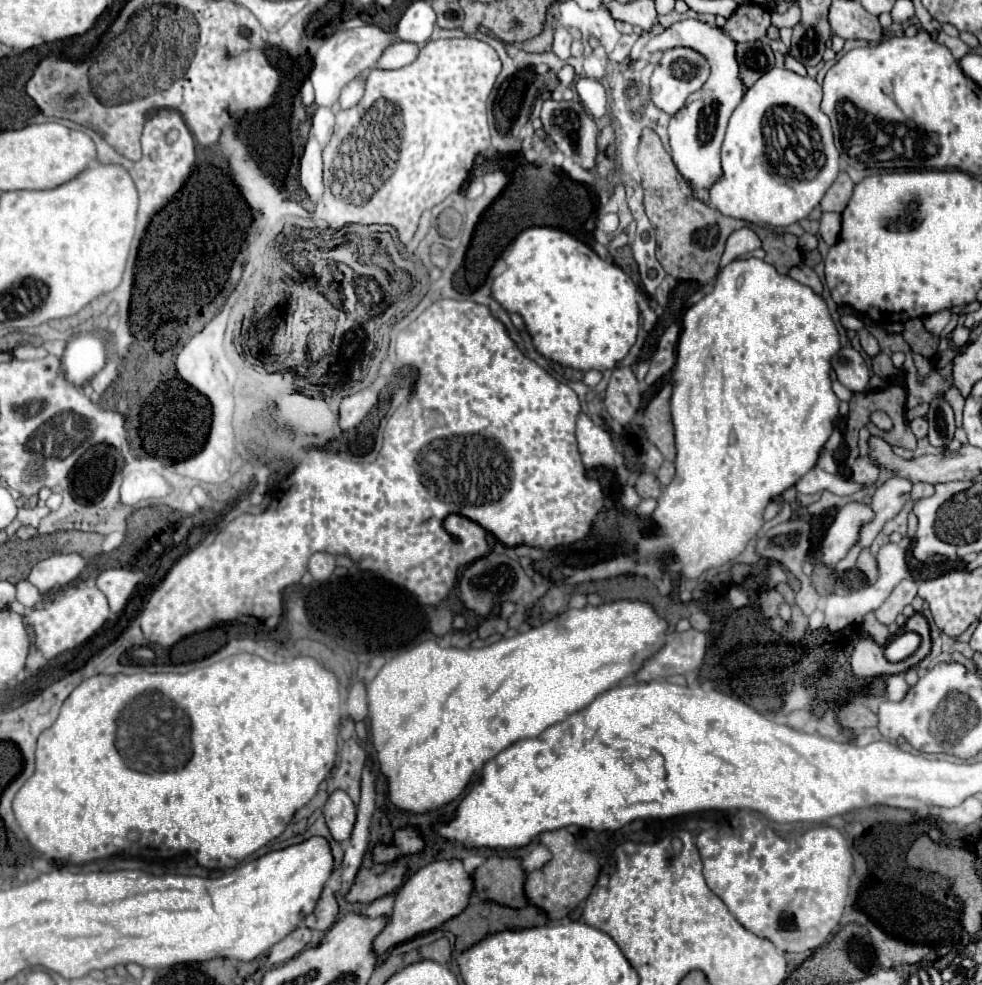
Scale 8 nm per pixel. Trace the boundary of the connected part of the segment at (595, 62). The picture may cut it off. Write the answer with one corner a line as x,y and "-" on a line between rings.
587,56
585,58
585,76
587,78
603,78
605,76
605,66
607,66
607,60
605,58
597,58
597,56

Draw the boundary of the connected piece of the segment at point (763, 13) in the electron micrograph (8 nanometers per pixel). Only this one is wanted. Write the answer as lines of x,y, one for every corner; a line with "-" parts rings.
755,2
741,4
733,16
727,18
725,32
735,40
735,42
751,42
765,38
767,28
771,24
771,16
767,8

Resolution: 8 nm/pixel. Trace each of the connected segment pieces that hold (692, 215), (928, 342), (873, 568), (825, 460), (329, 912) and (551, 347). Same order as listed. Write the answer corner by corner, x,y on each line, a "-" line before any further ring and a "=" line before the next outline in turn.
645,128
643,136
641,136
641,144
639,144
639,170
643,172
643,188
645,188
645,212
649,222
655,226
657,230
657,258
661,262
661,266
665,268
667,274
679,278
679,280
697,280
701,284
707,284
711,278
715,278
715,274
719,272
719,260
721,254
725,250
725,240
727,236
741,228
741,226
751,226
749,222
741,222
729,216
723,216
719,210
707,206
705,202
701,202
695,194
693,188
685,182
685,178
679,174
679,170
675,168
671,154
663,148
659,136
651,130
=
919,318
905,322
903,338
909,342
909,346
911,346
913,352
923,354
925,358
933,358
935,352
937,352
937,346
939,346
939,336
937,334
931,334
923,326
923,322
=
869,548
861,550
861,554
857,558
857,570
861,570
869,582
877,580
877,562
875,562
875,556
871,554
=
823,450
823,452
821,452
817,466
819,466
819,468
823,468
825,472
829,472
829,474
837,474
837,462
835,462
833,454
831,454
831,452
827,452
827,450
=
325,888
319,902
317,902
315,912
307,916
305,924
315,932
325,932
333,926
337,914
339,914
339,904
337,904
335,892
331,888
=
533,226
521,232
507,254
505,264
505,272
493,282
493,298
507,312
519,312
523,316
539,354
583,372
611,370
627,356
629,348
635,344
639,328
639,290
619,266
599,258
587,244
579,242
571,234
545,226

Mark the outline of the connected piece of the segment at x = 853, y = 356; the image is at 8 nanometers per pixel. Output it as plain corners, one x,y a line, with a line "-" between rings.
849,344
841,348
833,358
833,368
837,372
837,380
853,392
863,392
869,384
869,368
863,356
851,348

